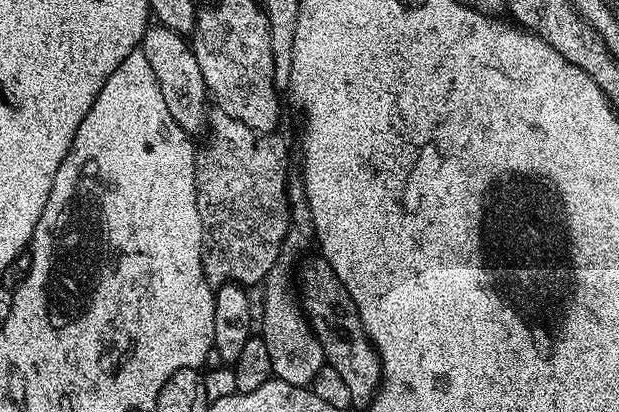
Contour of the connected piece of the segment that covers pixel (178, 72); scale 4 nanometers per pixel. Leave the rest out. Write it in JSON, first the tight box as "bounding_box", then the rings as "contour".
{"bounding_box":[141,25,209,137],"contour":[[[151,25],[143,35],[141,50],[145,53],[145,61],[149,61],[149,66],[153,68],[157,85],[161,85],[161,94],[165,96],[165,106],[169,113],[173,113],[173,121],[177,121],[177,125],[181,125],[188,136],[195,137],[209,123],[209,92],[201,65],[197,65],[194,46],[173,29]]]}

